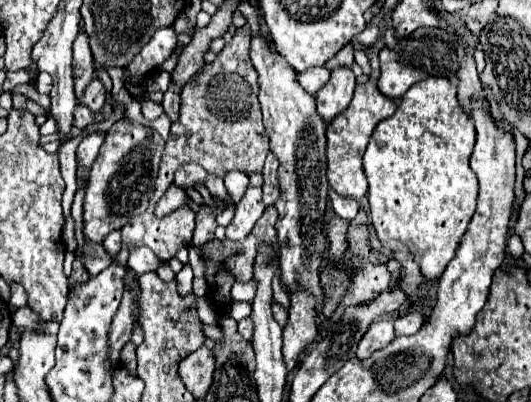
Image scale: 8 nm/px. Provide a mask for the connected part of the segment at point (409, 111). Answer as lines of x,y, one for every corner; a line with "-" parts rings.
426,78
402,96
396,114
376,126
364,152
364,172
370,184
370,218
376,236
380,242
398,240
406,244
426,280
438,280
442,276
474,216
478,180
468,164
474,140
474,124
462,112
456,88
444,78

